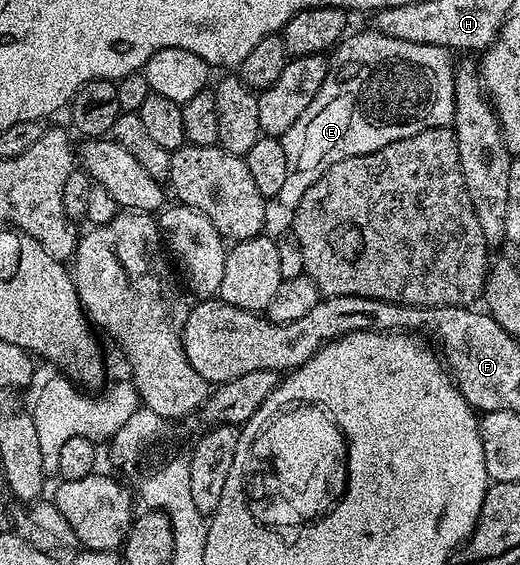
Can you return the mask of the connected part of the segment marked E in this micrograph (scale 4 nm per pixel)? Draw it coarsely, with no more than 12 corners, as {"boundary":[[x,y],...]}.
{"boundary":[[343,37],[281,137],[277,205],[454,121],[443,46]]}

